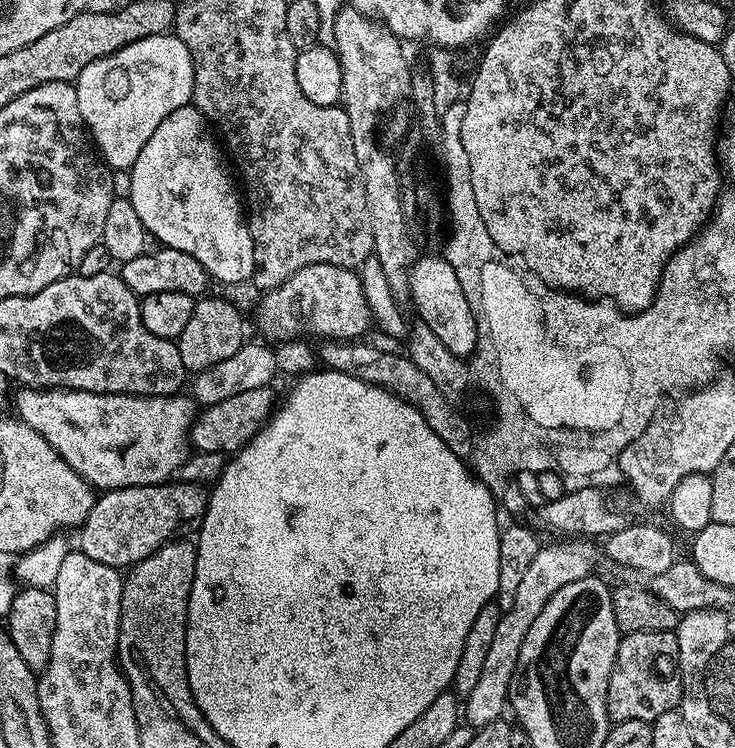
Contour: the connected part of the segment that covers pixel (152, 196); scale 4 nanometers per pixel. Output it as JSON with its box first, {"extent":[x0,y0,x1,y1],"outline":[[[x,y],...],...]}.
{"extent":[130,106,254,284],"outline":[[[194,106],[179,108],[174,110],[174,114],[166,114],[166,118],[162,118],[162,126],[158,126],[158,130],[150,134],[150,142],[142,146],[138,162],[134,162],[130,169],[130,199],[134,210],[138,210],[138,218],[142,218],[142,226],[153,241],[160,240],[156,242],[163,247],[190,254],[204,266],[209,277],[217,276],[224,284],[240,284],[243,280],[244,283],[251,281],[254,274],[254,242],[250,238],[241,193],[234,180],[232,185],[232,180],[224,169],[226,156],[218,140],[216,145],[215,139],[217,137],[210,131],[208,121]]]}

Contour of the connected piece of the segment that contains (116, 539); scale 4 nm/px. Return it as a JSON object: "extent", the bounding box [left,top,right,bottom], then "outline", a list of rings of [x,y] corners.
{"extent":[78,482,208,570],"outline":[[[165,482],[150,486],[109,488],[97,495],[90,514],[78,529],[79,551],[86,558],[119,570],[131,569],[177,535],[183,524],[199,521],[208,509],[208,492],[199,484]]]}

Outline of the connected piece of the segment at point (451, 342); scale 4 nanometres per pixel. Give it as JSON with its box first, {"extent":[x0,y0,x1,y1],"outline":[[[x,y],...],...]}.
{"extent":[410,255,478,357],"outline":[[[421,255],[412,263],[410,270],[411,307],[416,307],[418,320],[424,323],[438,336],[439,341],[454,355],[471,357],[478,342],[478,326],[472,313],[470,302],[454,274],[454,266],[443,255]]]}

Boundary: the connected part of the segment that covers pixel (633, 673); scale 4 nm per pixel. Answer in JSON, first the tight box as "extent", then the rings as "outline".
{"extent":[608,632,681,721],"outline":[[[630,632],[621,635],[608,687],[609,721],[654,721],[658,714],[679,709],[681,694],[678,638],[675,632]]]}

